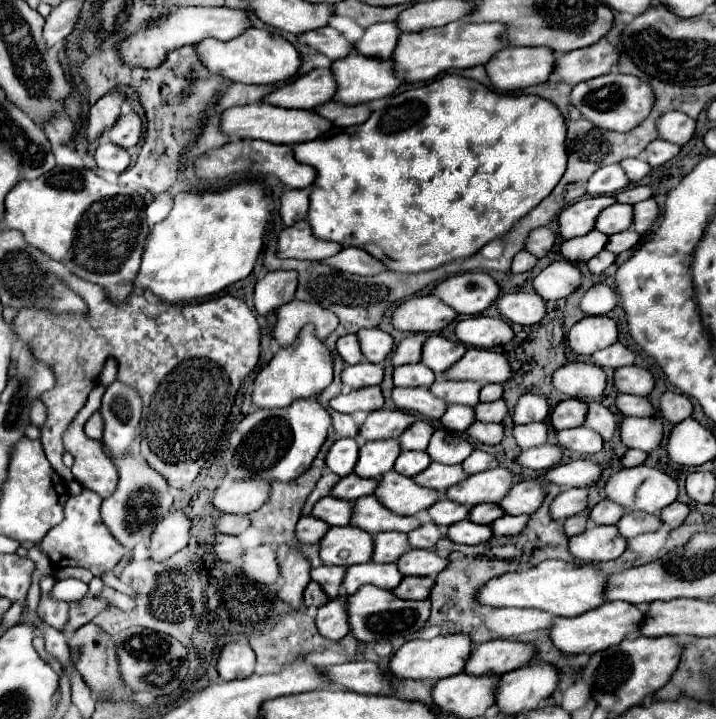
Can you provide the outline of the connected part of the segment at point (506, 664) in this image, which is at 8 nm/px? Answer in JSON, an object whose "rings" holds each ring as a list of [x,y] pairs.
{"rings":[[[490,640],[474,648],[470,654],[464,672],[474,676],[486,674],[506,674],[528,664],[536,656],[536,646],[532,642],[516,640]]]}

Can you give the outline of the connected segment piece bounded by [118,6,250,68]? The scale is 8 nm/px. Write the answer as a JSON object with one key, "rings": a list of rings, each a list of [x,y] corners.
{"rings":[[[186,6],[178,8],[174,14],[168,14],[156,22],[152,22],[148,28],[140,30],[138,34],[126,38],[120,42],[118,50],[122,60],[128,66],[144,66],[154,68],[160,66],[170,50],[180,48],[182,44],[196,44],[204,38],[216,38],[216,40],[232,40],[246,32],[250,28],[250,16],[246,10],[234,10],[234,8],[200,8],[200,6]]]}

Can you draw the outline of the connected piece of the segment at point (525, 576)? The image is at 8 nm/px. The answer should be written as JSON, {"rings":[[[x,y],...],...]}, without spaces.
{"rings":[[[544,560],[538,566],[522,572],[504,574],[492,578],[478,592],[478,602],[494,608],[514,606],[514,608],[538,608],[552,612],[556,616],[580,616],[588,608],[598,608],[604,604],[604,580],[606,576],[594,566],[584,562],[564,562],[564,560]]]}

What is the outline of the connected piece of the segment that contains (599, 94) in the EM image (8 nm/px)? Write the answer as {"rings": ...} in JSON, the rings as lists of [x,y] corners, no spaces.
{"rings":[[[610,72],[586,82],[580,82],[572,88],[570,94],[572,104],[582,112],[584,118],[594,122],[598,128],[614,130],[614,132],[628,132],[644,122],[644,118],[652,112],[652,104],[656,102],[654,88],[640,80],[638,76]]]}

